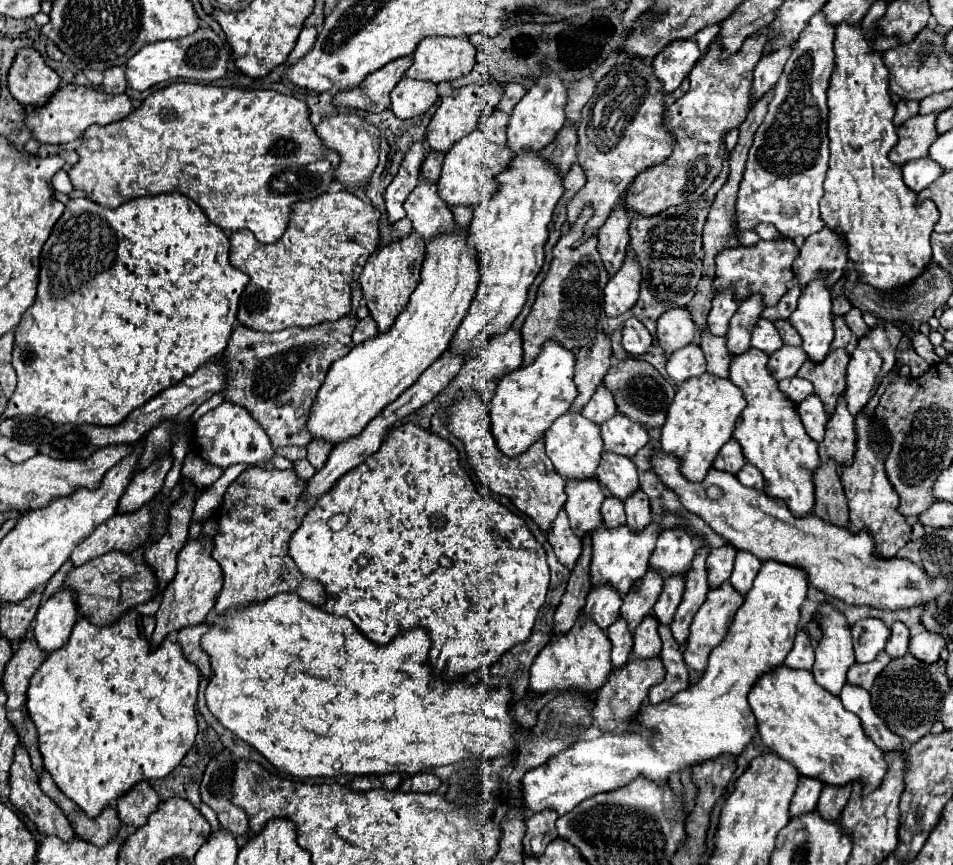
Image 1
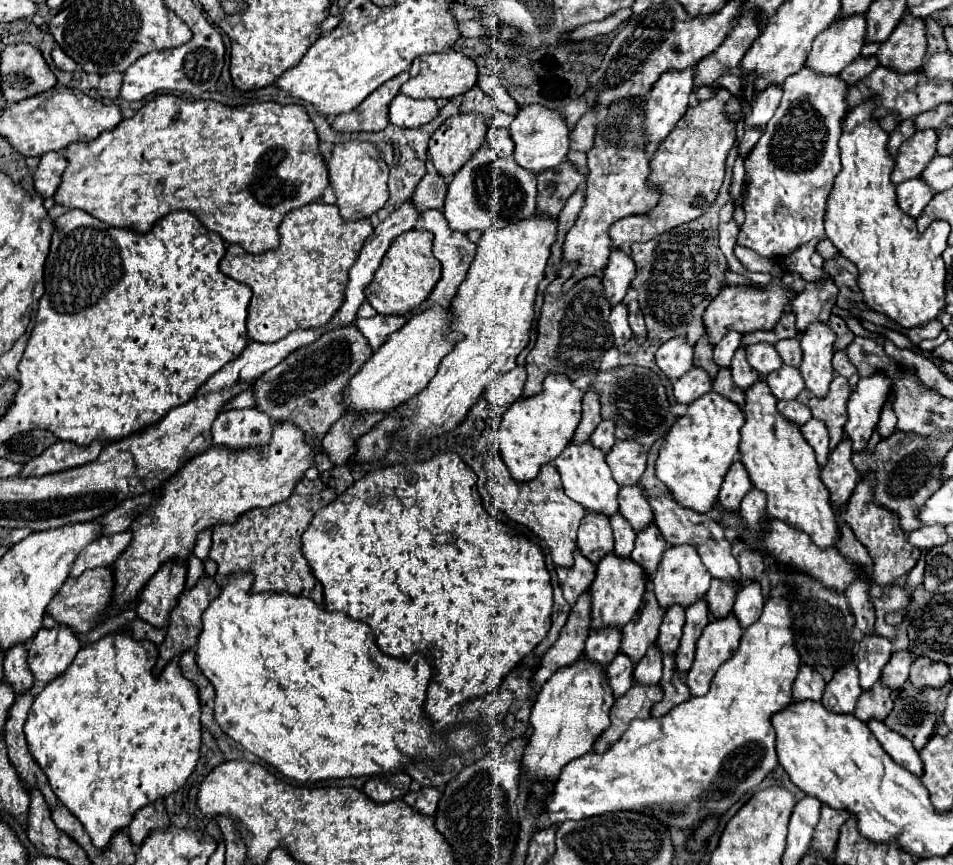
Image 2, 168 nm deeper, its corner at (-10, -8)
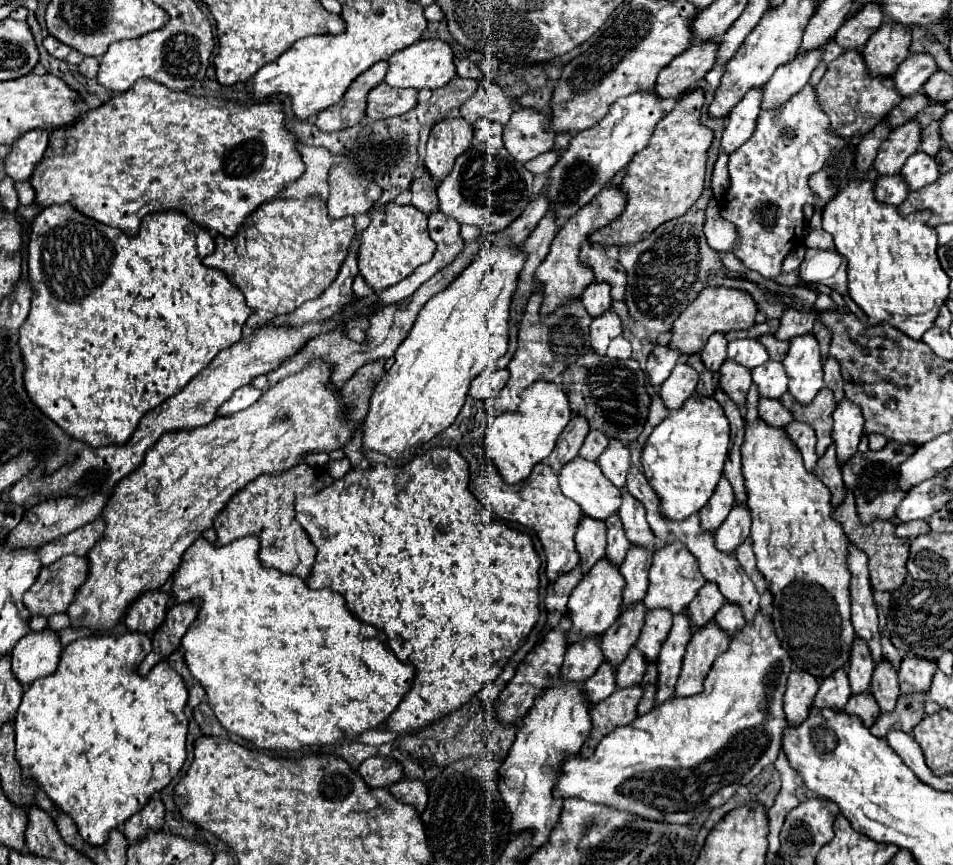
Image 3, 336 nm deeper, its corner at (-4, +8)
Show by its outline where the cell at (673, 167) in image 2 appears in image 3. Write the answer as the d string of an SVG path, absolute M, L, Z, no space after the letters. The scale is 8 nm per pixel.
M695 88L689 94L681 96L677 100L675 108L657 124L647 148L643 148L641 152L637 152L637 156L633 156L633 160L629 162L629 168L625 172L625 178L621 180L621 188L627 192L625 210L617 216L617 220L613 220L605 228L599 228L597 232L593 232L589 236L589 242L593 242L593 244L615 244L615 246L639 242L649 232L653 232L659 224L663 224L671 218L683 216L691 208L691 204L695 204L695 200L701 196L703 186L705 186L707 152L711 148L711 142L713 142L713 130L701 124L703 102L705 102L703 90Z

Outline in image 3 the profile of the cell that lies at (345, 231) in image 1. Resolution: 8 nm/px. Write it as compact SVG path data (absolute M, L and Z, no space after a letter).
M319 196L275 198L261 204L233 238L217 236L215 252L203 264L223 270L243 292L251 308L247 326L257 330L273 316L291 314L303 302L321 296L337 278L355 234L355 218L329 218Z

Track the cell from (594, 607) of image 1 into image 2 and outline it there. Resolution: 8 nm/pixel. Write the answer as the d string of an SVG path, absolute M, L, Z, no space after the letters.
M607 628L607 632L591 632L585 642L585 658L589 662L609 666L615 658L615 652L619 652L619 640L621 632L619 628Z

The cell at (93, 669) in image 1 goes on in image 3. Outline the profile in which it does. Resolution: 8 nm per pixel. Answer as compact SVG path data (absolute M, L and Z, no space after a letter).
M51 628L29 632L11 652L15 678L23 686L35 680L23 694L23 702L15 716L17 760L25 776L39 782L55 806L73 818L79 834L93 846L105 844L113 828L139 812L151 794L161 792L173 776L177 776L187 758L185 738L189 720L183 712L187 704L185 682L167 662L159 662L147 676L141 676L137 668L147 652L151 652L151 640L145 634L125 632L89 636L63 648L59 634Z

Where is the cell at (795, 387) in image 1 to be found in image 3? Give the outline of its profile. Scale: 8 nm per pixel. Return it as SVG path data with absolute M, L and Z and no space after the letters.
M761 400L759 402L759 416L773 426L785 428L793 418L789 416L789 410L781 404L781 400Z

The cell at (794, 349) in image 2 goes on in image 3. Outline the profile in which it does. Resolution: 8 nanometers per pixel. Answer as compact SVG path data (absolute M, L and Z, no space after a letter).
M765 334L765 336L759 338L759 342L765 344L765 348L769 350L771 360L783 362L783 358L787 356L787 350L789 350L789 342L787 340L777 340L773 334Z

